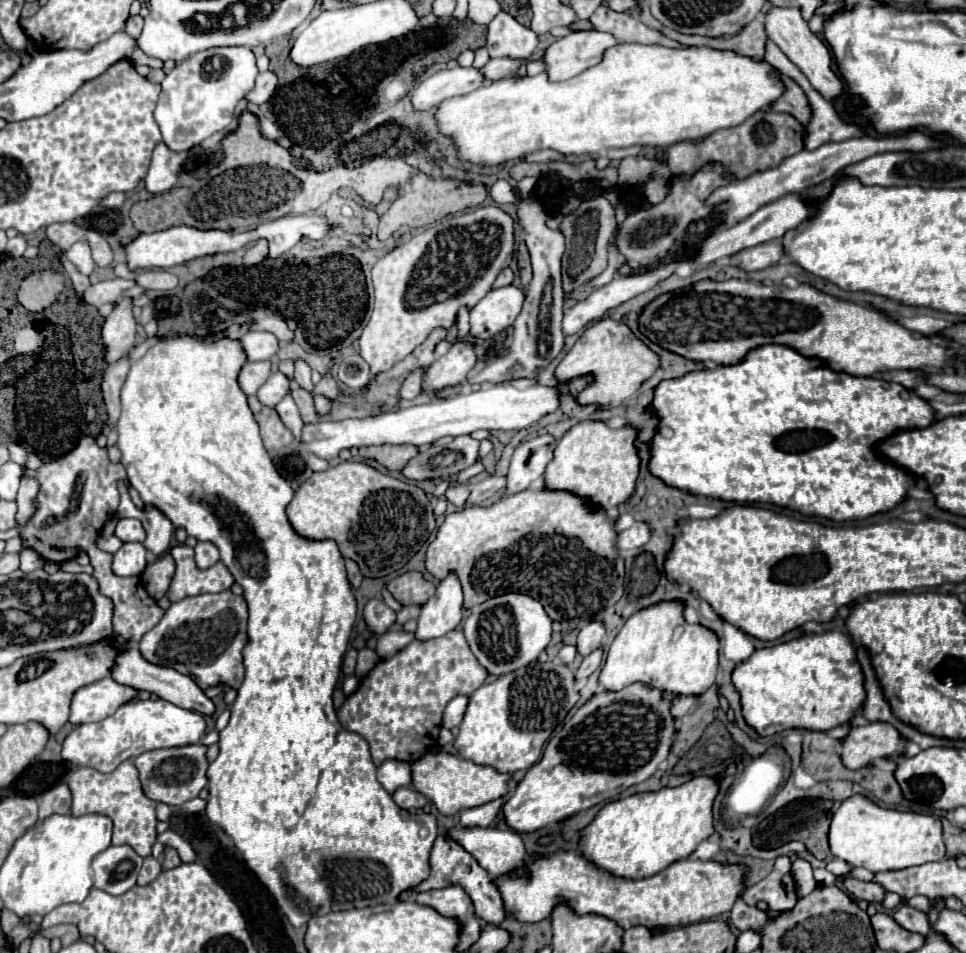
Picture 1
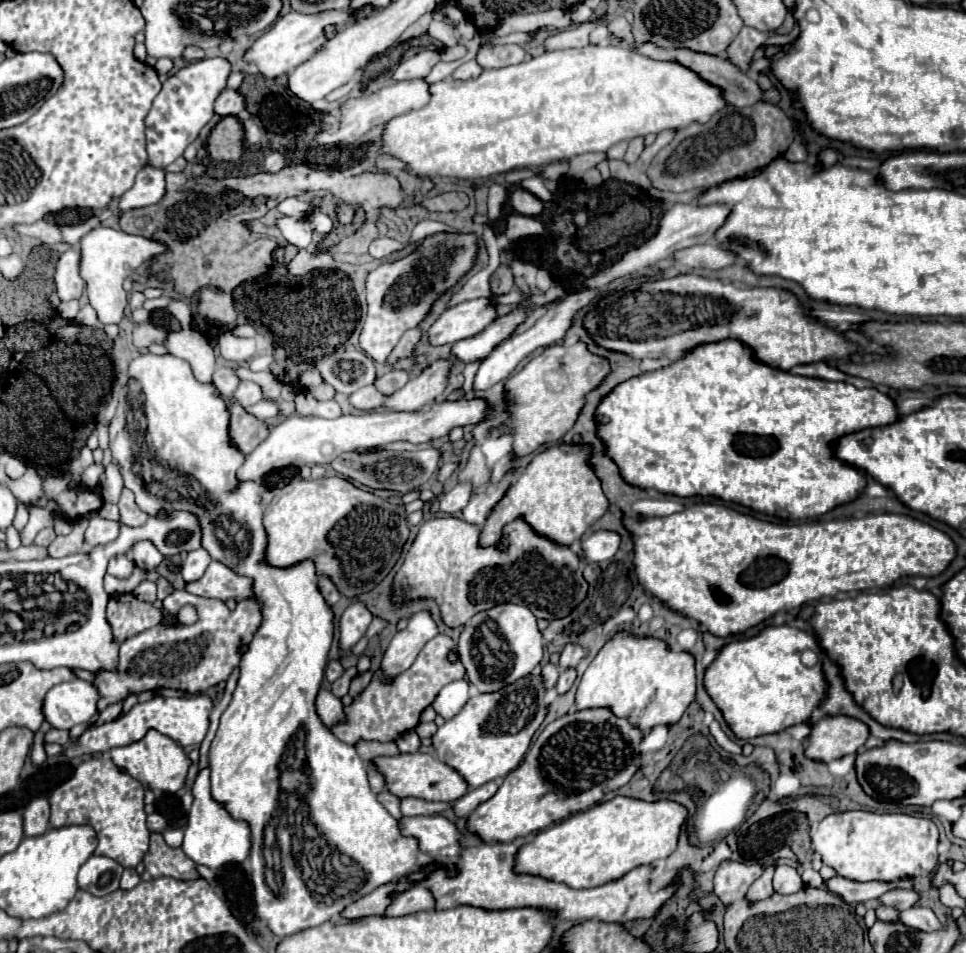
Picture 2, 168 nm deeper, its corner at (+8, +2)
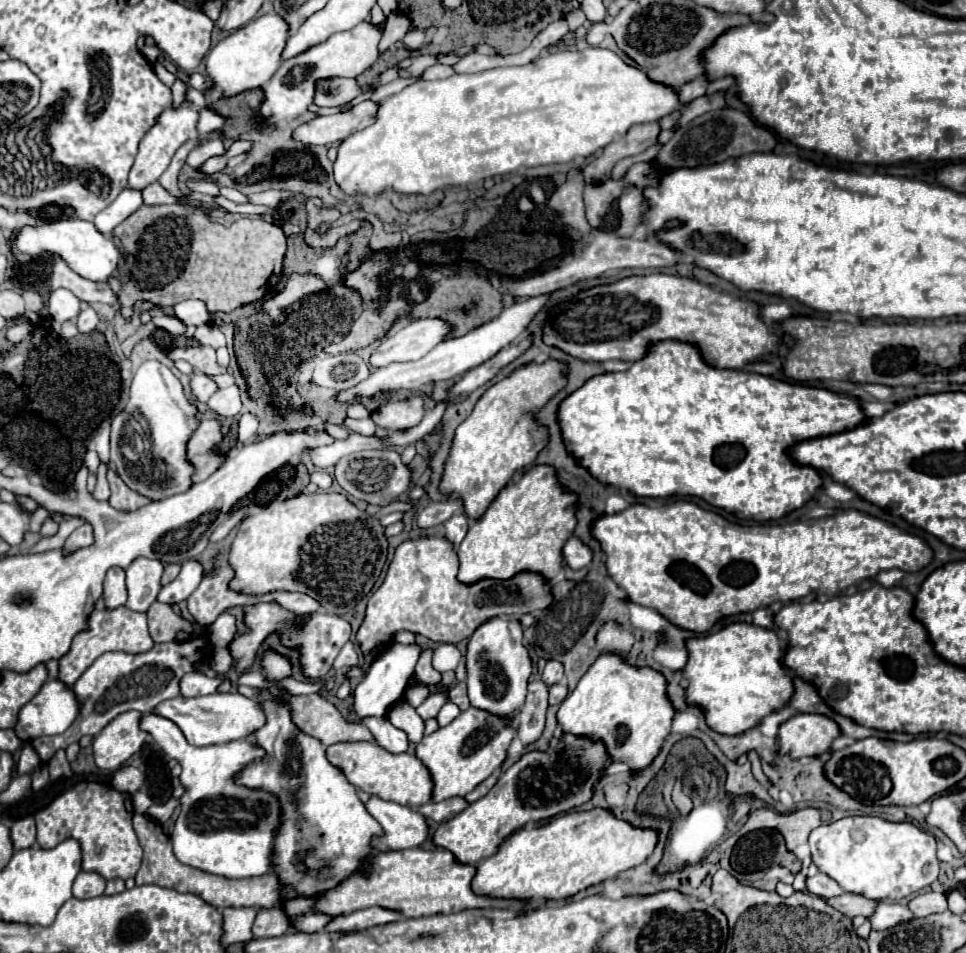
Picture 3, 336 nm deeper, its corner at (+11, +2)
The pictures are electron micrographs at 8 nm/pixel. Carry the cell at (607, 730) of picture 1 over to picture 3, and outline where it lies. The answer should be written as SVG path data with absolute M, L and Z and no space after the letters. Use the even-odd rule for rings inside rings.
M558 726L548 750L526 752L514 766L502 772L484 798L470 804L452 820L442 822L434 832L434 844L450 850L464 864L478 864L488 856L494 856L500 850L500 844L526 824L536 824L586 804L610 764L612 758L602 740L568 734Z

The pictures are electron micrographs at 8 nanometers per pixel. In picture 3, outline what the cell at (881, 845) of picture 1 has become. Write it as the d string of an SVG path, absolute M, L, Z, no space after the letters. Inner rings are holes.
M848 816L830 824L822 824L810 832L812 862L820 872L834 878L846 892L864 894L872 900L900 900L918 890L928 888L938 878L936 838L920 830L912 822L888 822L876 816Z

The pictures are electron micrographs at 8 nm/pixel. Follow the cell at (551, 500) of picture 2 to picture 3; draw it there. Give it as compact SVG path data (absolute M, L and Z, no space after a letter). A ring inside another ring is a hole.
M534 464L518 482L510 482L500 490L480 520L468 522L468 536L458 546L458 580L464 584L474 584L484 576L506 580L520 570L542 572L552 580L564 564L562 548L574 534L580 506L578 492L558 480L552 464Z

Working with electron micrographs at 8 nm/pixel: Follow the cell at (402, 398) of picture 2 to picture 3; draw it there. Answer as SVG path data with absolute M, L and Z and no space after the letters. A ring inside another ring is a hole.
M414 396L412 400L388 400L376 412L372 420L386 430L402 430L416 426L424 414L424 398Z

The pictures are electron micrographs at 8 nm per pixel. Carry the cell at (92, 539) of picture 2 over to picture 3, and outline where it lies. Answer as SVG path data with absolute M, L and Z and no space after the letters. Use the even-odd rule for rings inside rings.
M84 524L84 526L76 528L76 530L70 534L70 538L68 538L66 544L64 544L64 550L66 550L66 552L72 552L72 550L78 550L78 548L86 548L86 546L90 546L92 542L94 542L94 530L92 530L90 524Z

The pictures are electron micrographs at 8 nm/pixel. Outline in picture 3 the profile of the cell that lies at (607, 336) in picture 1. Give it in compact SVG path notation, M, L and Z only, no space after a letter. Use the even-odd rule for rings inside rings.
M558 360L522 364L510 376L488 388L472 414L456 428L440 490L444 494L460 494L464 500L464 512L470 518L480 518L500 488L510 482L514 472L534 464L540 450L548 446L548 428L538 422L536 414L566 384L568 366Z

